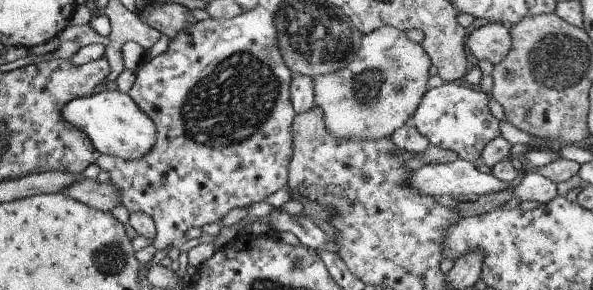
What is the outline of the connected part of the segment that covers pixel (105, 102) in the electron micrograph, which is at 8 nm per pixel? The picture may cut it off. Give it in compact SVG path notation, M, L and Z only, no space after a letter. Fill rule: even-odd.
M100 87L91 96L75 98L61 106L61 118L73 128L81 130L93 144L97 155L109 155L121 160L137 160L145 156L155 144L155 126L147 114L143 114L127 93L109 91Z

